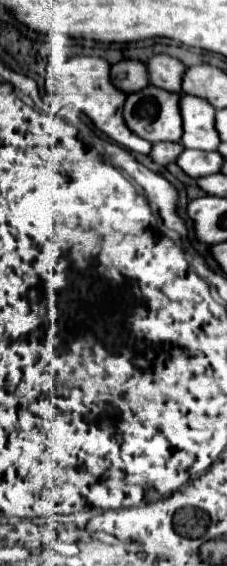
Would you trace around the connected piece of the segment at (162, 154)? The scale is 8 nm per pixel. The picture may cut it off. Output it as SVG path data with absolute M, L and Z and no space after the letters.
M155 143L149 157L157 165L169 165L169 163L173 163L177 159L179 151L181 151L179 143Z

